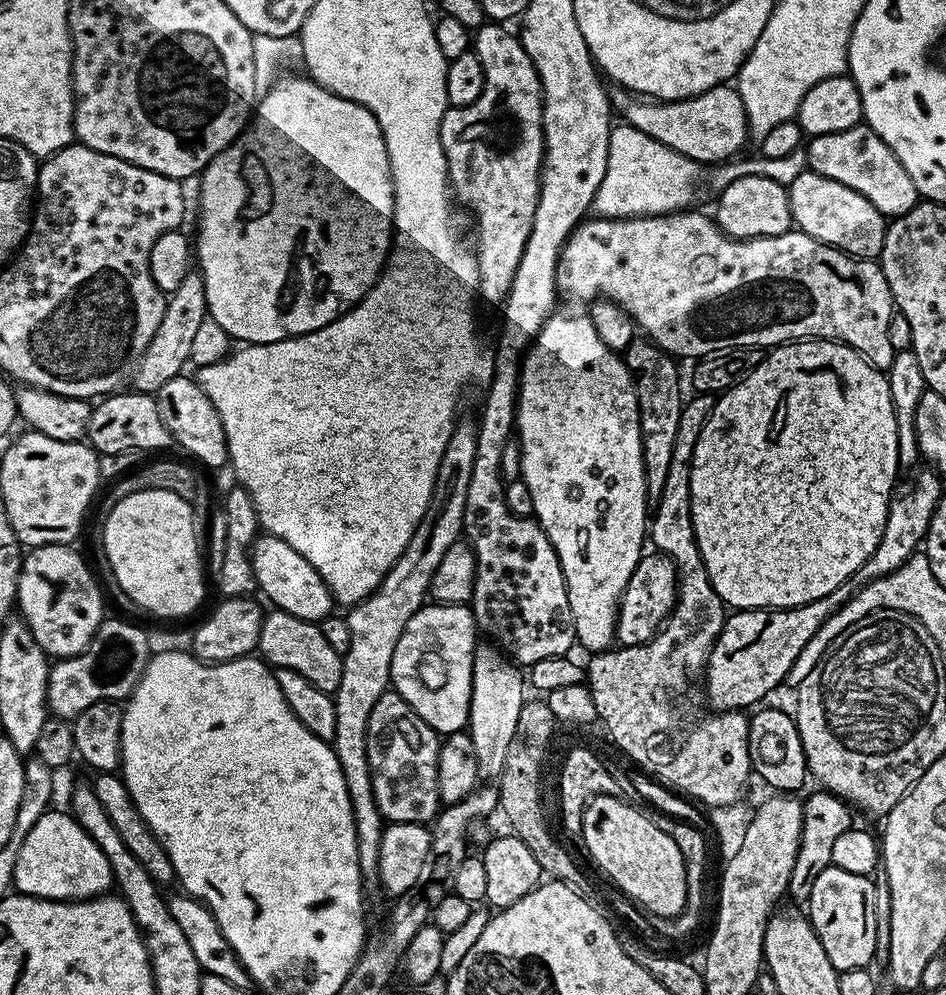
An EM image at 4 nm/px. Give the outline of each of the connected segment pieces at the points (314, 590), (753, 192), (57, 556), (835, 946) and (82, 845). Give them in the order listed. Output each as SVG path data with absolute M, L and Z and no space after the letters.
M267 534L257 535L252 544L252 569L256 579L256 587L262 593L263 599L269 600L269 605L282 609L286 614L294 614L294 618L319 622L333 615L334 601L332 592L322 582L318 570L310 566L294 546L282 542L282 538Z
M738 176L719 193L714 219L724 235L752 240L756 236L781 236L793 227L787 187L770 176Z
M47 544L33 548L20 567L16 591L19 615L34 634L38 646L52 658L71 658L86 650L98 626L106 618L100 588L88 564L66 544Z
M828 867L814 878L814 890L806 902L807 919L812 922L812 929L826 950L837 973L855 968L868 968L876 950L876 886L869 877L849 874L841 868Z
M46 811L30 826L30 834L26 834L22 850L18 850L18 866L14 866L12 882L19 895L41 896L43 900L91 900L113 887L106 854L102 854L98 842L82 830L76 817L64 812Z

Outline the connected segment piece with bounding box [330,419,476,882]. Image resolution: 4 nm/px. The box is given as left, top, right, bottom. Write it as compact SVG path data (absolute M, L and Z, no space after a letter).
M461 419L450 434L450 442L446 442L446 450L442 450L442 462L438 462L438 474L434 478L434 490L430 494L430 502L426 506L426 514L422 514L422 522L414 530L406 550L394 562L394 566L382 578L382 582L360 604L351 605L347 609L346 619L350 626L350 650L343 653L342 682L334 694L336 701L336 729L331 746L336 751L338 762L342 766L342 778L346 778L346 794L350 794L350 806L354 814L354 830L358 842L358 862L360 875L365 881L380 880L380 851L386 821L378 810L378 802L374 798L374 786L370 766L366 758L366 734L370 722L370 710L374 710L374 702L389 691L392 678L392 659L394 646L398 646L398 638L402 638L402 630L406 630L406 622L414 618L419 608L423 608L430 596L434 570L445 556L446 550L454 546L464 531L464 511L466 510L466 494L470 490L470 474L474 474L474 450L476 449L476 424Z

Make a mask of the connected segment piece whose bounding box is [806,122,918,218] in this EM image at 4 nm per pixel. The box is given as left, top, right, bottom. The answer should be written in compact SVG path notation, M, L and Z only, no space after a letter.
M861 122L850 130L842 130L838 134L822 134L813 136L807 141L807 167L811 171L822 174L834 182L842 182L842 186L850 186L858 194L862 194L886 218L895 218L906 214L918 202L918 193L910 174L898 162L898 158L878 138L873 128Z

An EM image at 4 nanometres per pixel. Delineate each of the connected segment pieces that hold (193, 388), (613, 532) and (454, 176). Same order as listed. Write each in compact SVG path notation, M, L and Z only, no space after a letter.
M181 374L170 378L170 382L166 382L166 386L159 388L154 395L158 414L162 414L162 422L166 422L166 430L170 430L177 445L181 444L193 456L193 461L201 460L208 468L228 464L228 443L222 430L222 418L218 418L218 410L214 410L210 398L206 398L191 375Z
M553 311L552 315L548 317L548 321L542 326L542 330L529 344L528 351L522 357L520 394L516 401L514 432L518 437L521 452L519 479L524 480L526 486L530 488L534 519L550 538L550 542L560 559L562 574L566 578L566 590L570 598L570 610L573 618L576 619L576 639L579 647L584 647L588 654L595 654L609 651L616 640L616 614L620 607L620 596L626 590L626 582L630 582L630 574L634 574L646 548L646 533L650 528L650 501L646 486L644 459L642 458L642 434L638 418L638 398L636 397L634 374L624 365L623 355L610 350L610 346L606 346L606 342L602 342L602 338L598 338L598 330L594 330L591 315L584 313L583 316L580 312L560 311Z
M485 22L475 29L474 51L478 62L482 62L484 89L478 102L470 102L470 106L465 108L449 107L440 127L440 141L446 154L448 183L453 197L461 205L464 203L476 219L474 251L480 275L478 296L483 303L485 300L488 304L496 305L508 297L518 262L530 238L530 230L534 226L534 210L538 208L540 197L540 168L544 164L544 95L540 89L540 79L519 35L515 31L507 32L504 28L507 27L500 22Z

